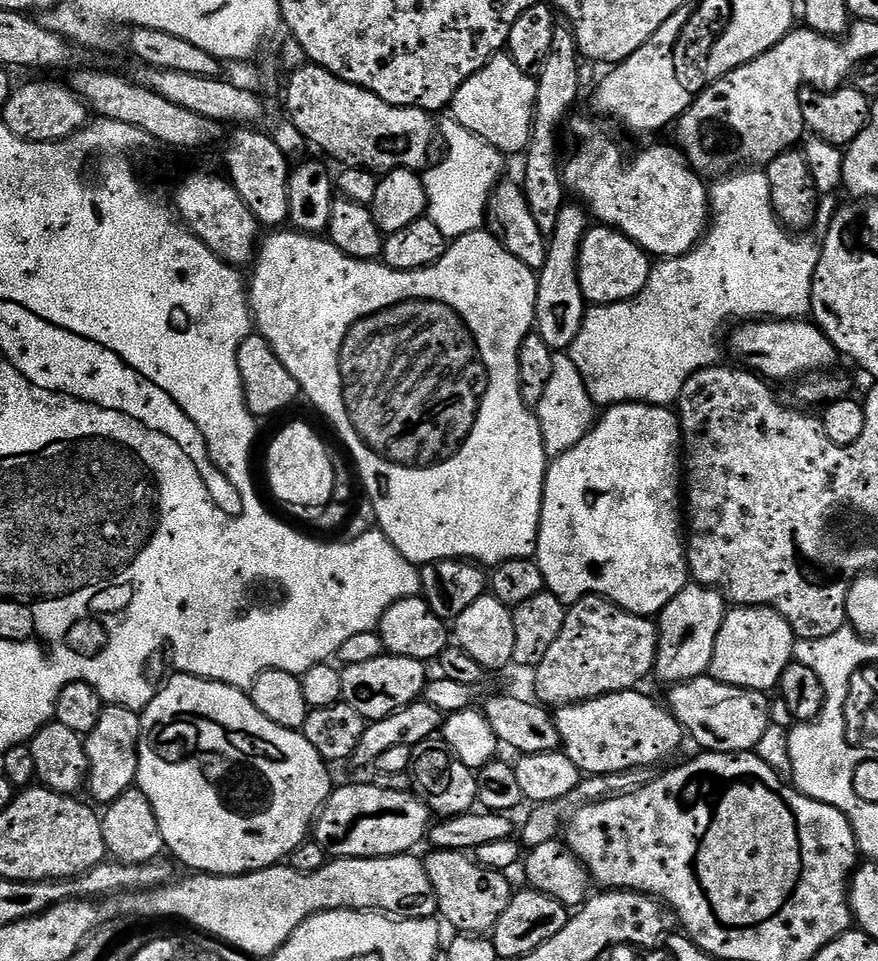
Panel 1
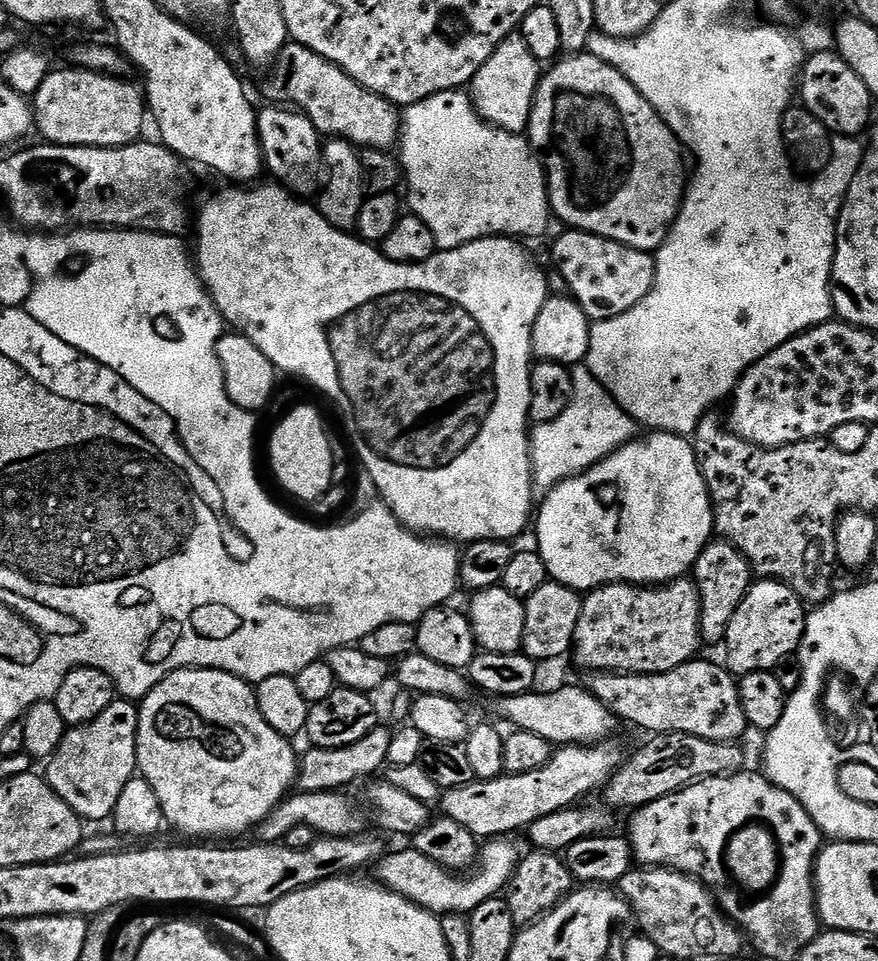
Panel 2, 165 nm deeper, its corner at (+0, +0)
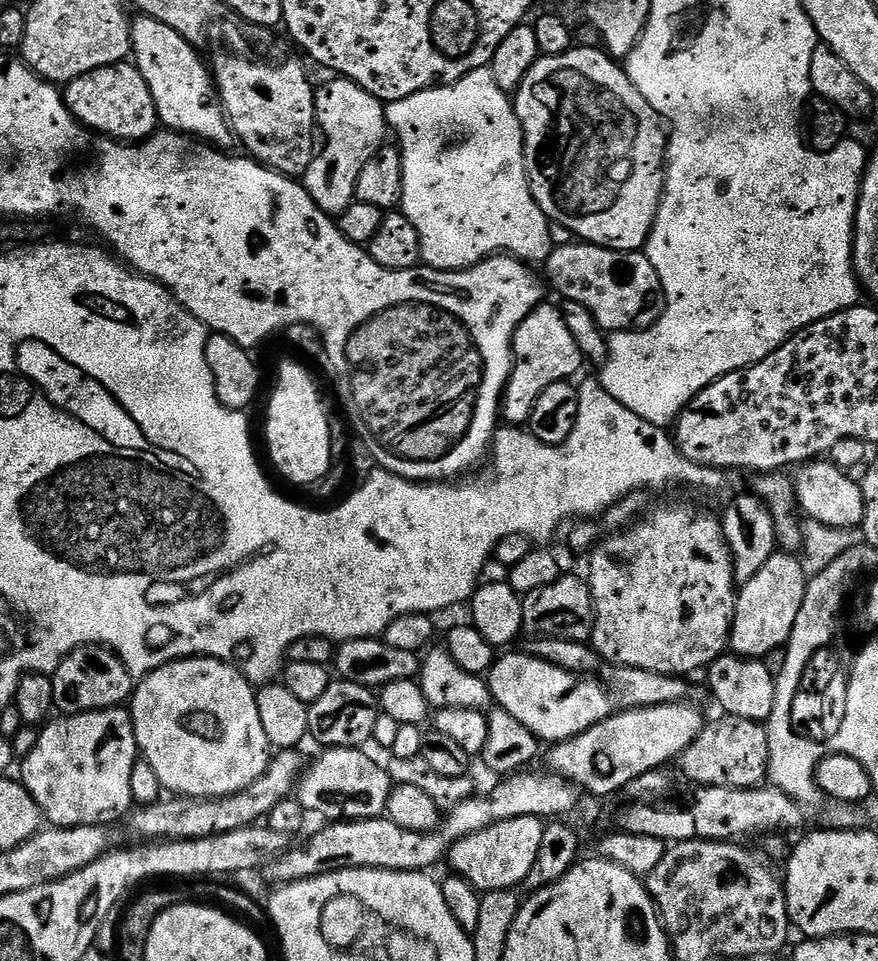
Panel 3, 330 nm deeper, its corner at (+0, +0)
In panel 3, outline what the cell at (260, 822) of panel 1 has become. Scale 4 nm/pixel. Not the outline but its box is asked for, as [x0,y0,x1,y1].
[130,658,270,798]

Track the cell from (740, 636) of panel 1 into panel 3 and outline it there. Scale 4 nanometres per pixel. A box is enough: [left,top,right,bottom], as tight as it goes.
[731,555,809,658]

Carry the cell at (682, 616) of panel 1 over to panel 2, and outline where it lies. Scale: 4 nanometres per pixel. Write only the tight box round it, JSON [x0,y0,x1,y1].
[694,538,754,645]

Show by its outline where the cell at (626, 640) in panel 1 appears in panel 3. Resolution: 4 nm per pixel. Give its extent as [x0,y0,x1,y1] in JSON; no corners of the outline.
[586,504,738,678]

